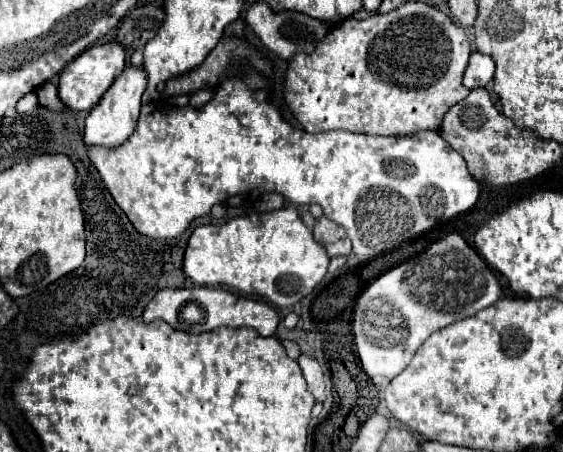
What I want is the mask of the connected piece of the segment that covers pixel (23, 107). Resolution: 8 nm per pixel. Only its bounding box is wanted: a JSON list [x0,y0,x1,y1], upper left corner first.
[17,92,43,112]

